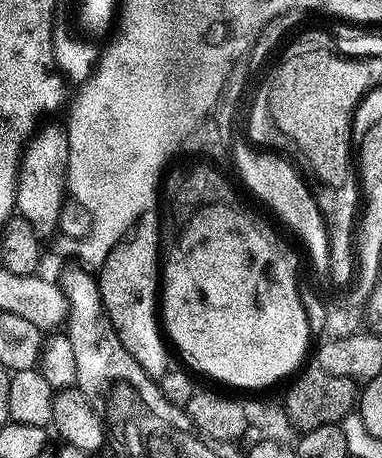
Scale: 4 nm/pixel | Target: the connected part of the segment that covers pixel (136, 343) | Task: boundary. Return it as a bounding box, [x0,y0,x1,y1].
[98,209,170,377]

